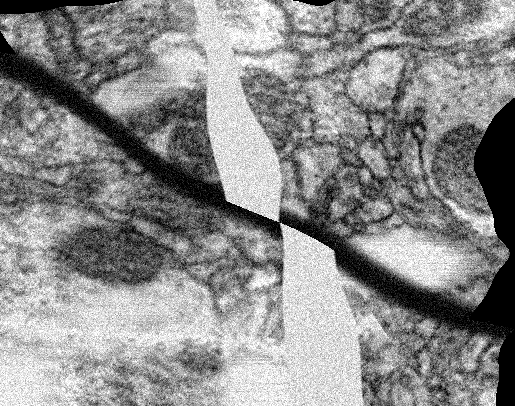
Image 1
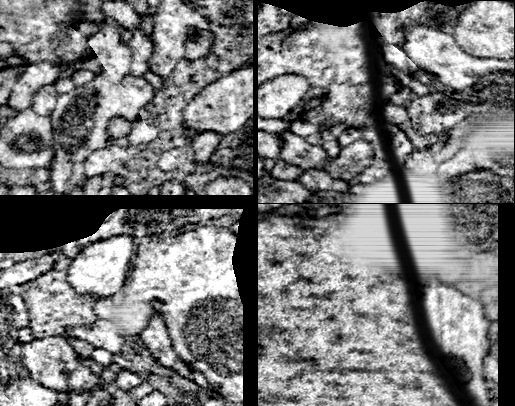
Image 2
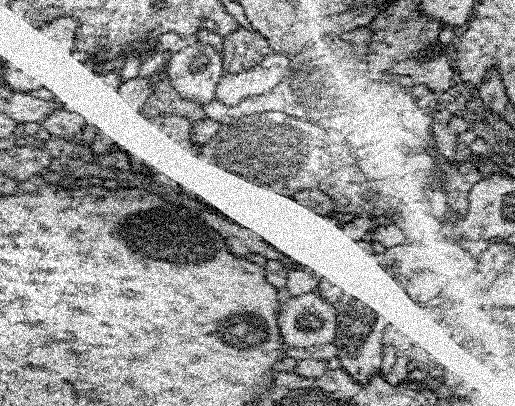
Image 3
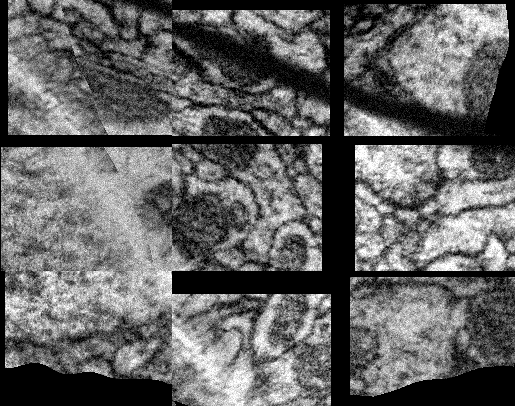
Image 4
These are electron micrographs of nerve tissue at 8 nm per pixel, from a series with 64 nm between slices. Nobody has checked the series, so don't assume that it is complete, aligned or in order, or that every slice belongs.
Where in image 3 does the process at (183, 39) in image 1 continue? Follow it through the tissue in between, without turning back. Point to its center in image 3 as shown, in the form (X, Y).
(274, 18)

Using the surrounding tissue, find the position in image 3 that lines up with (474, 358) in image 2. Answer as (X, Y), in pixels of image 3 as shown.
(274, 319)

